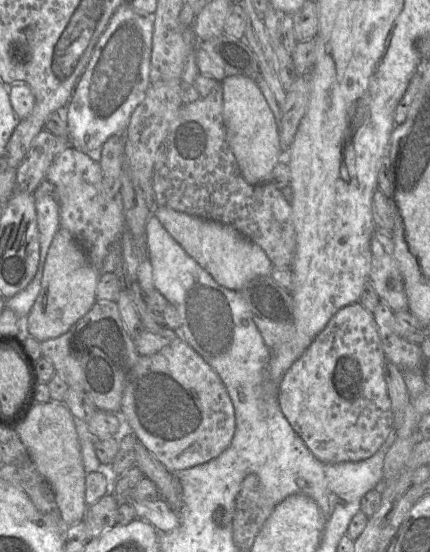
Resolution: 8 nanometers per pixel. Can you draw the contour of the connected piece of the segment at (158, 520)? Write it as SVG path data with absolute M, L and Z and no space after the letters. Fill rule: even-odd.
M131 497L129 503L135 509L137 518L149 522L158 532L175 530L180 524L178 513L162 498L148 501L139 497Z

